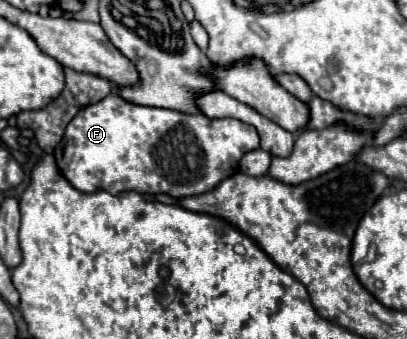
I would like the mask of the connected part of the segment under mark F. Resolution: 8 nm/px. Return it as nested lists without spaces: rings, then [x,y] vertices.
[[[113,91],[71,119],[53,155],[61,175],[83,193],[105,189],[109,193],[141,191],[193,197],[233,175],[241,155],[257,147],[257,131],[237,119],[205,119],[173,109],[135,105]]]

